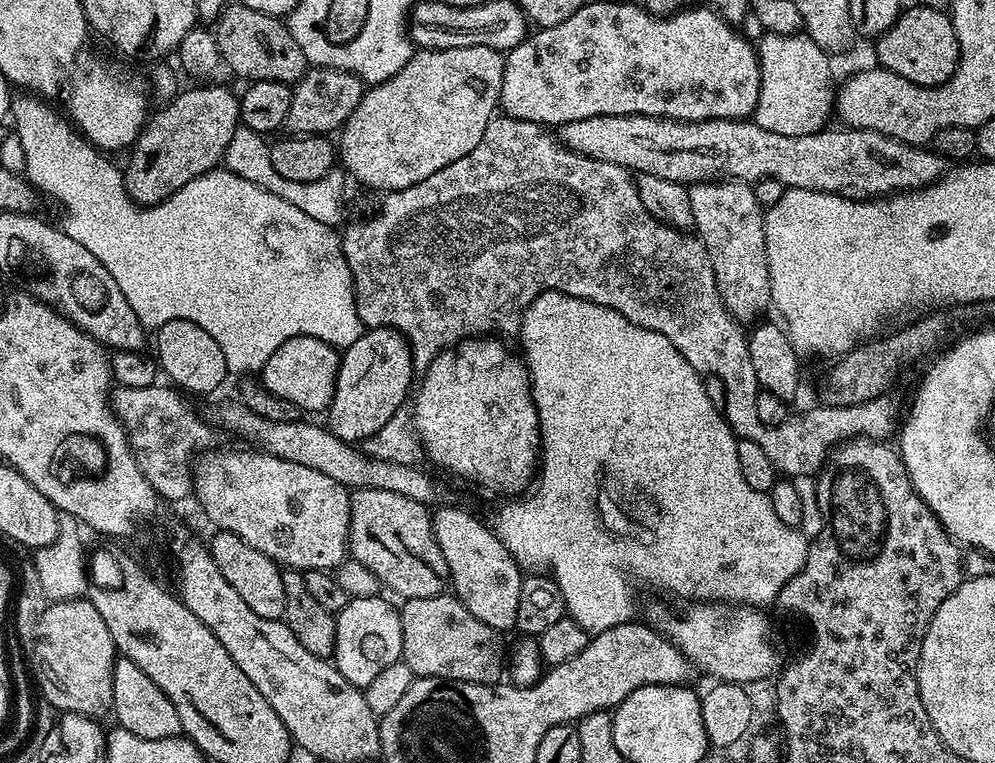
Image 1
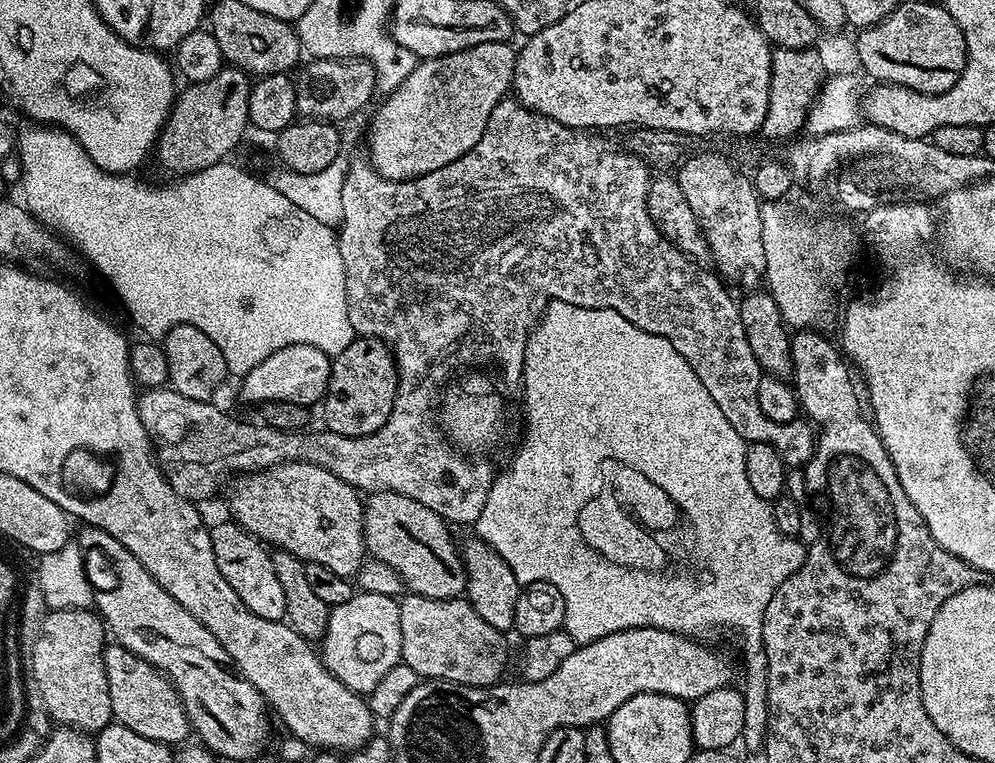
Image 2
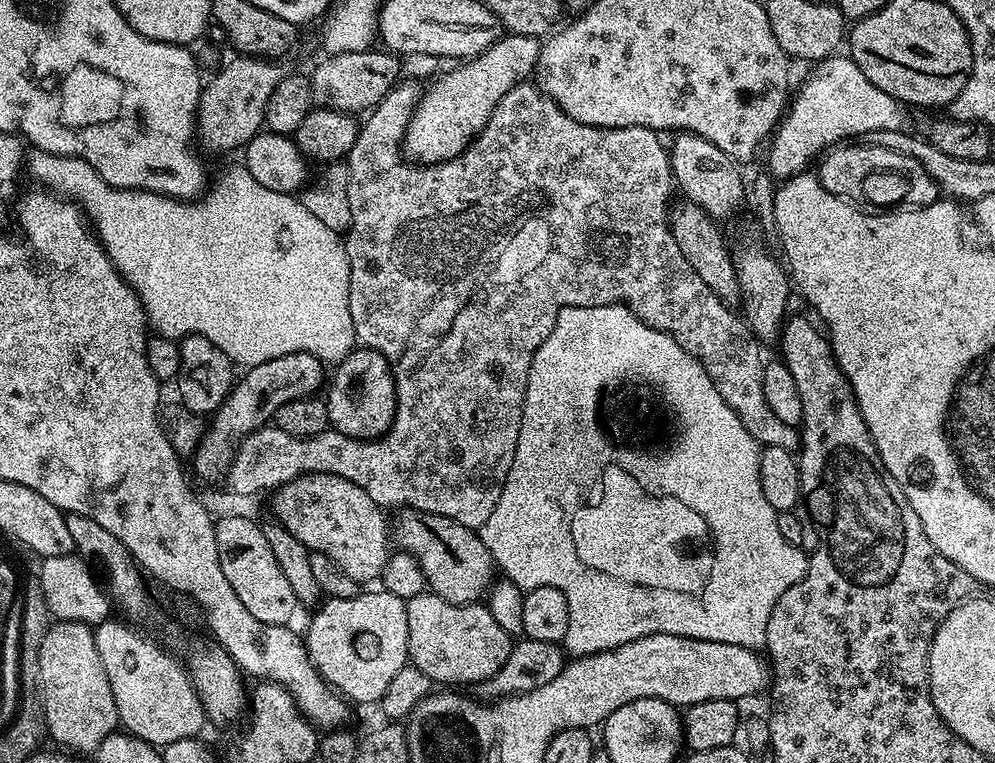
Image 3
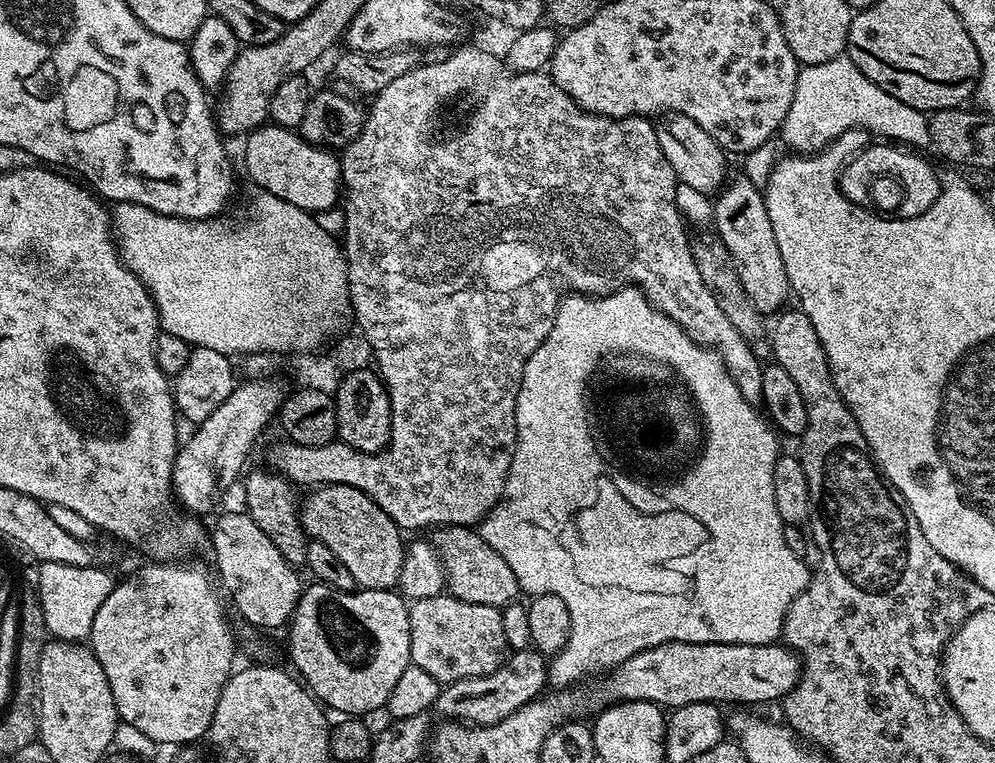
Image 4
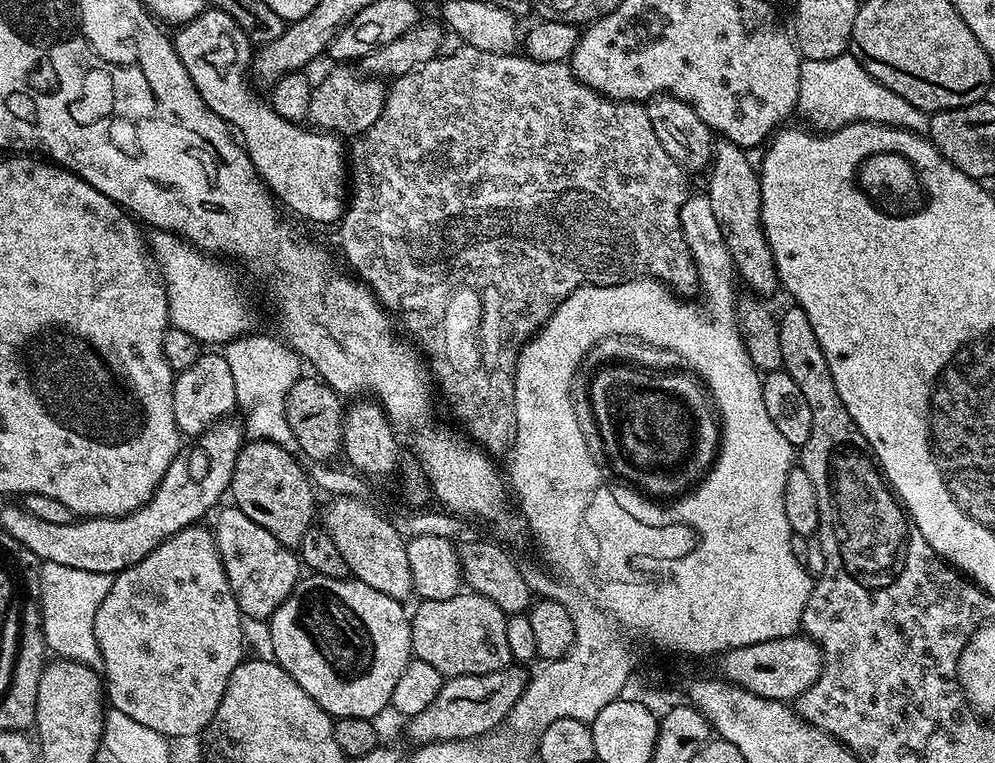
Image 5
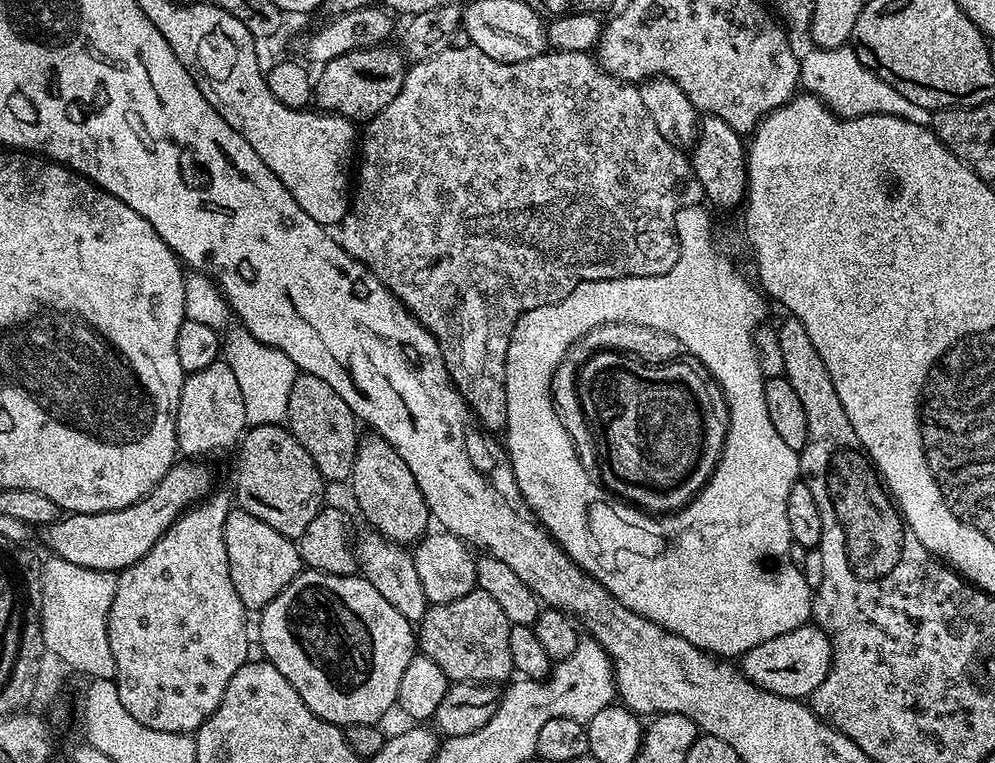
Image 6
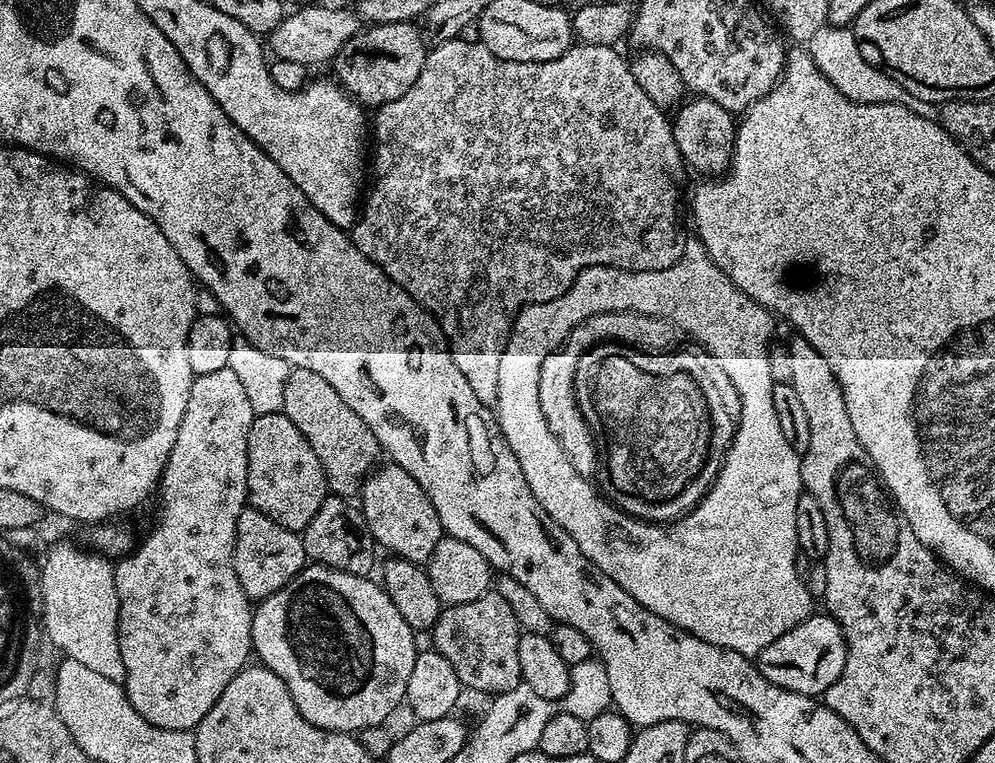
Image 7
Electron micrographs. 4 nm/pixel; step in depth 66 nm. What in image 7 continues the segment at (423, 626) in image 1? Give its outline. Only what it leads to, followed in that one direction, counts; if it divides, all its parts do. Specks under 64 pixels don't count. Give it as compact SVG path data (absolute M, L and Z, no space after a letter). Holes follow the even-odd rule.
M490 590L474 602L441 607L440 616L430 629L431 647L454 666L454 674L458 674L465 689L499 694L514 690L514 686L522 682L518 666L521 631L518 618L514 618L514 610L510 610L506 598L502 598L500 592Z

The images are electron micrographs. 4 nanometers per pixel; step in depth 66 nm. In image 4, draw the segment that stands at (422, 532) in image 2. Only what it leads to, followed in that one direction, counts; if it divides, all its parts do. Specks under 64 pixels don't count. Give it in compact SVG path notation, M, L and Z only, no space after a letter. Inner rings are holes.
M445 524L431 533L430 543L435 548L444 567L444 582L447 591L462 602L478 602L482 606L505 609L521 595L518 578L514 578L510 566L502 554L480 537L475 527L463 524ZM436 532L436 533L435 533Z

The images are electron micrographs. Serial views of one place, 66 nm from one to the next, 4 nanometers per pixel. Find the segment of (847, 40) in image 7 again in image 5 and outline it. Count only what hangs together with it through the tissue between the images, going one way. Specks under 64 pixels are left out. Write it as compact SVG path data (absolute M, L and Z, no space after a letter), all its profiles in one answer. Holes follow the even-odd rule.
M851 54L825 60L801 59L798 112L816 130L835 130L856 120L874 120L921 134L928 130L929 113L918 106L910 106L906 98L882 86L882 82L875 80Z

